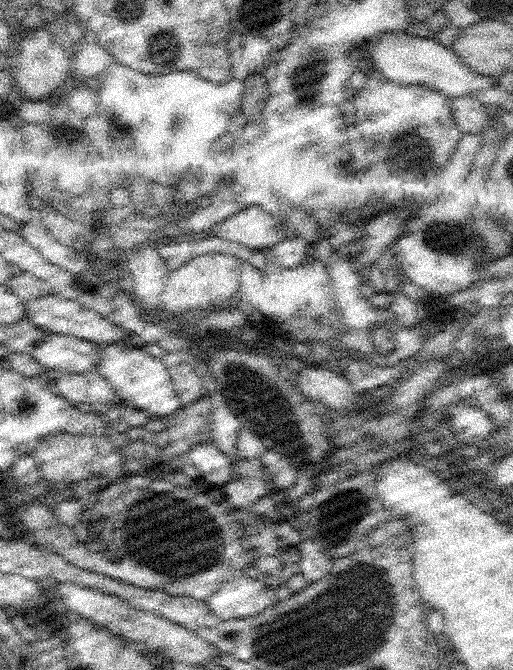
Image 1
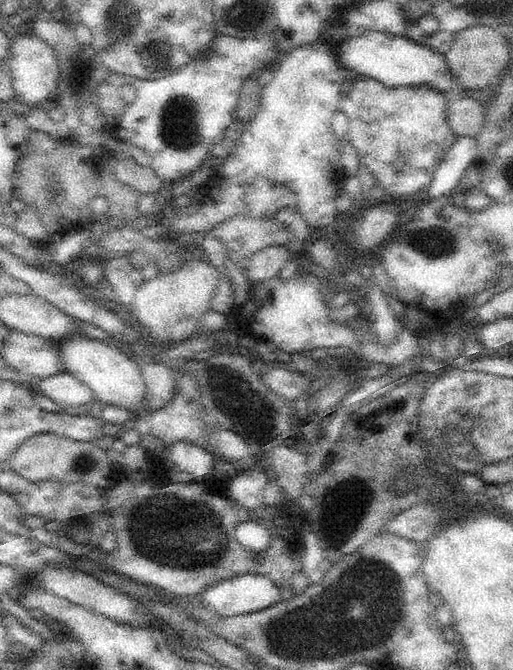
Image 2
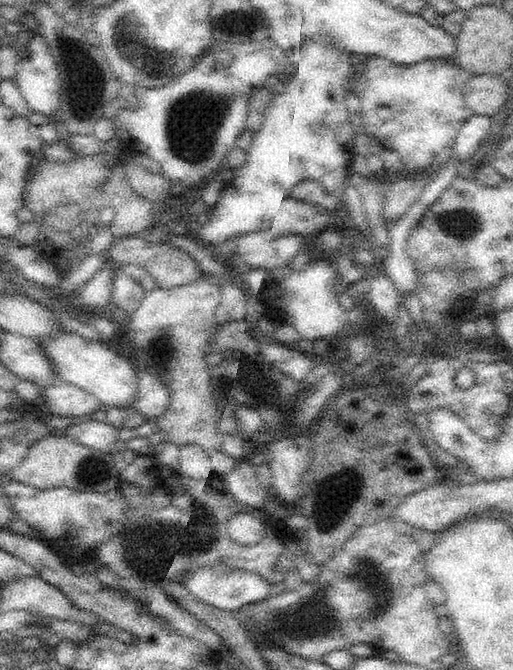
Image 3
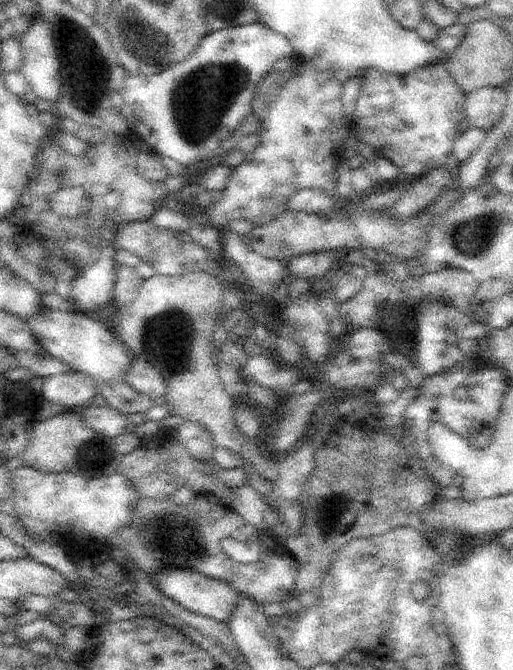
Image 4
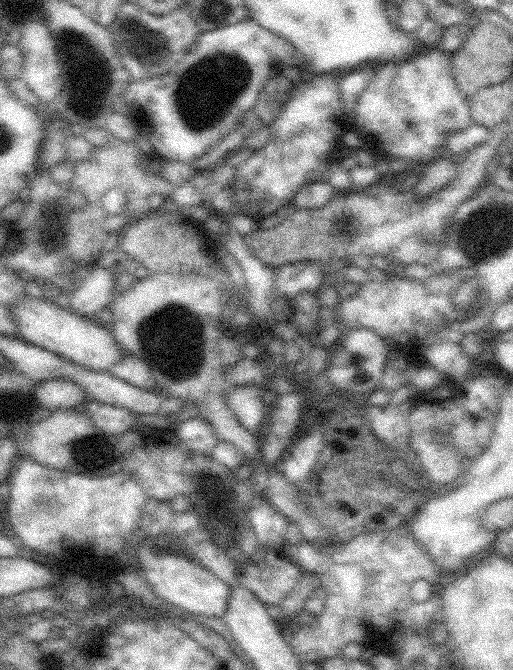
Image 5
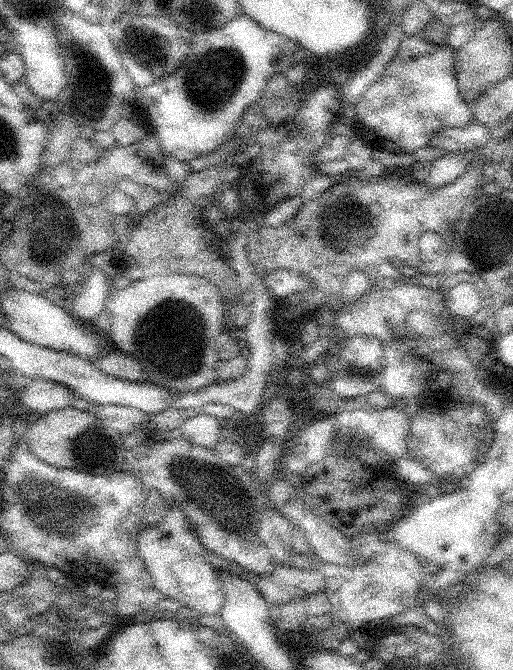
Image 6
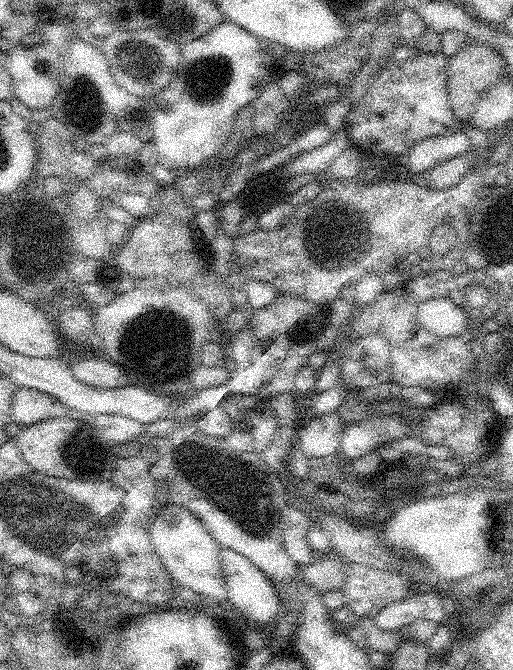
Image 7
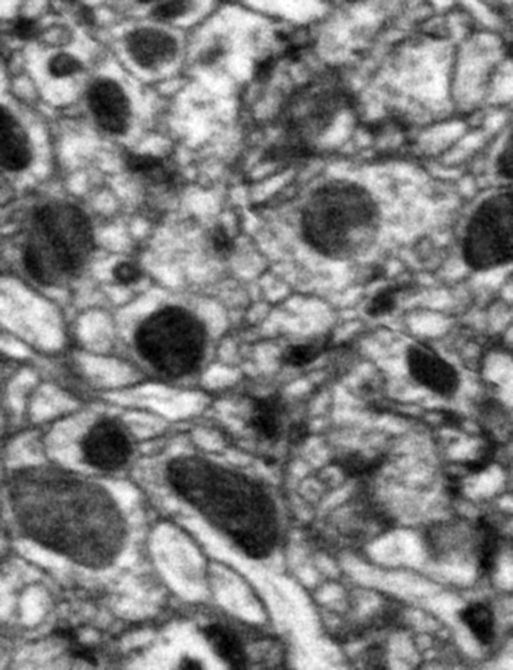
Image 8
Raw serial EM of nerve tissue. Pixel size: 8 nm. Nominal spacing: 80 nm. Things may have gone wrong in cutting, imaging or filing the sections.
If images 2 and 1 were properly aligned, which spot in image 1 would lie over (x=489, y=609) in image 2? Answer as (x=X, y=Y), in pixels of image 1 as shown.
(x=484, y=615)

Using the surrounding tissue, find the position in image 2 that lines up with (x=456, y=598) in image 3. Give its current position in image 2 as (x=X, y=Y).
(x=464, y=607)

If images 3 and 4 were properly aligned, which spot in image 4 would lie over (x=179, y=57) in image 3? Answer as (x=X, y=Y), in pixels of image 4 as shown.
(x=182, y=43)

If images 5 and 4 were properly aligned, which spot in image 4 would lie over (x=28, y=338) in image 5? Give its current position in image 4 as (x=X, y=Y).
(x=28, y=338)

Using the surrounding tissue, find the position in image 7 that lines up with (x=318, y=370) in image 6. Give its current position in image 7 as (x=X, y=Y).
(x=329, y=360)

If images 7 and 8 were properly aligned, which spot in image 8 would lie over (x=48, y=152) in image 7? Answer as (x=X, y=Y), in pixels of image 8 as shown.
(x=67, y=148)

